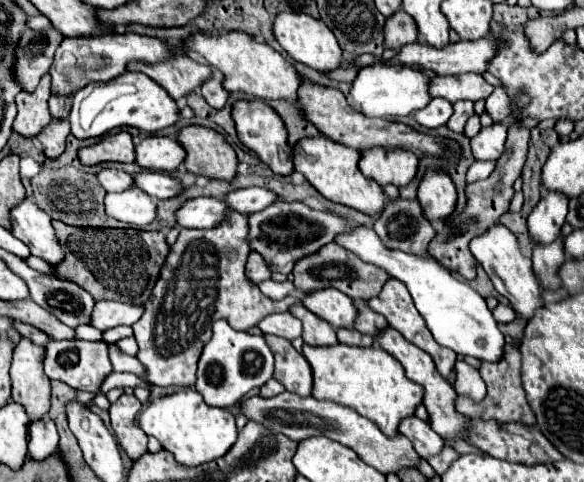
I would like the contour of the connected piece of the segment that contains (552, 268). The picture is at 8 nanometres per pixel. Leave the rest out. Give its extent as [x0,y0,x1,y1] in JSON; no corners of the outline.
[533,235,565,289]

